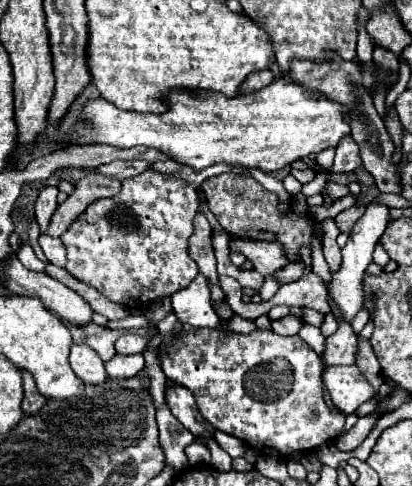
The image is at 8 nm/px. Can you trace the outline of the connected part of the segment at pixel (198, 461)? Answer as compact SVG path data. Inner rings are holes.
M194 440L184 450L191 466L209 464L211 461L211 453L206 445Z

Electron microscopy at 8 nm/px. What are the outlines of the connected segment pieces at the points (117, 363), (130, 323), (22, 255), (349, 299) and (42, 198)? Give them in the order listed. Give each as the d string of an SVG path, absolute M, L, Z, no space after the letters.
M116 355L112 361L106 363L106 373L112 379L128 379L134 377L144 367L144 355Z
M129 315L116 321L109 321L106 327L110 330L141 328L150 325L150 320L143 315Z
M20 241L20 247L16 251L16 257L20 263L24 263L24 267L32 269L32 271L44 271L44 261L40 261L36 257L36 253L32 251L30 243L28 241Z
M370 205L366 209L366 213L356 221L356 225L354 225L350 237L348 237L348 243L342 249L342 265L340 265L340 269L330 273L332 279L328 283L328 293L330 293L332 301L336 303L336 307L340 309L340 313L342 313L346 323L352 323L356 313L362 309L362 303L364 303L364 285L362 285L364 271L372 261L374 245L376 245L378 237L384 233L388 221L390 221L390 215L388 215L388 207L386 205Z
M44 185L40 191L38 191L38 197L36 197L36 219L40 223L40 233L46 231L48 227L48 221L54 213L54 209L58 207L58 201L56 201L56 195L58 195L58 189L56 187L48 187Z

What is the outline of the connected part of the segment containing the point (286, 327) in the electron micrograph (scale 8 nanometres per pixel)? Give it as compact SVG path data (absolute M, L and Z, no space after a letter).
M286 315L282 319L272 321L272 331L278 335L296 335L300 331L300 327L302 327L302 323L296 315Z

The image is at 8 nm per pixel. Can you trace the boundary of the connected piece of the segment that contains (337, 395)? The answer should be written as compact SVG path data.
M336 365L324 369L324 385L332 403L342 413L354 413L360 403L366 403L374 391L366 379L362 379L356 365Z

